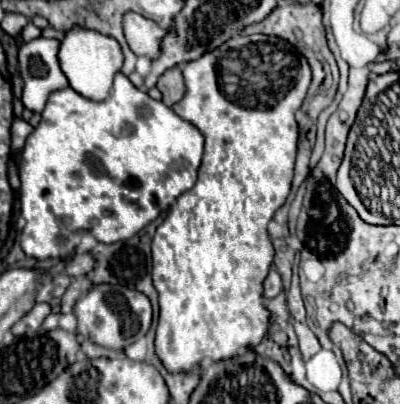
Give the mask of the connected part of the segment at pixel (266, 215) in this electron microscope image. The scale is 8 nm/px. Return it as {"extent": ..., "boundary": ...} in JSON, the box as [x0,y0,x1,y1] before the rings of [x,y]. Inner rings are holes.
{"extent":[152,34,312,372],"boundary":[[[250,34],[250,36],[234,36],[222,48],[214,48],[214,52],[206,52],[206,56],[200,56],[198,60],[192,60],[186,64],[184,70],[184,82],[186,82],[186,94],[184,98],[175,104],[172,109],[176,114],[182,116],[184,120],[192,122],[198,126],[198,130],[206,138],[204,146],[204,158],[198,170],[198,180],[192,190],[184,192],[168,210],[164,222],[156,228],[156,234],[152,238],[152,280],[154,288],[158,290],[160,296],[160,320],[155,332],[155,351],[158,352],[160,360],[170,372],[182,372],[198,366],[204,358],[212,360],[222,360],[222,358],[232,358],[238,348],[248,348],[256,346],[262,342],[262,338],[268,334],[268,318],[270,312],[264,308],[264,296],[262,296],[262,280],[268,274],[268,268],[272,264],[274,248],[270,242],[270,236],[266,232],[268,222],[272,220],[274,212],[286,202],[288,192],[290,192],[290,182],[292,182],[292,168],[296,160],[296,144],[298,144],[298,124],[296,124],[296,110],[302,106],[302,100],[306,96],[306,90],[310,88],[312,72],[308,60],[296,52],[296,48],[278,36],[268,36],[268,34]]]}

